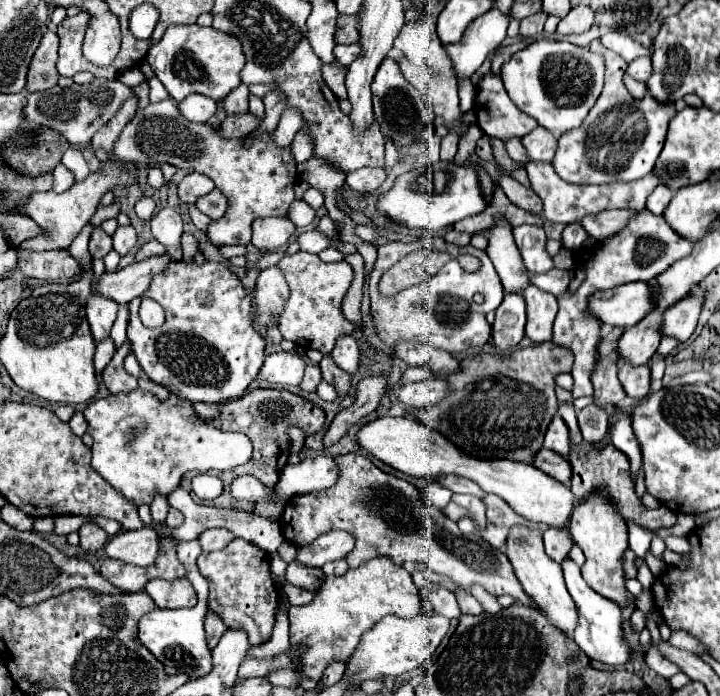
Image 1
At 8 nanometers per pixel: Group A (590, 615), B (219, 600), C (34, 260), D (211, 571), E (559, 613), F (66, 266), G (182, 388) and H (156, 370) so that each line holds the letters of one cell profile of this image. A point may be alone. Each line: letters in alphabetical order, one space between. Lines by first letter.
A
B D
C F
E
G H

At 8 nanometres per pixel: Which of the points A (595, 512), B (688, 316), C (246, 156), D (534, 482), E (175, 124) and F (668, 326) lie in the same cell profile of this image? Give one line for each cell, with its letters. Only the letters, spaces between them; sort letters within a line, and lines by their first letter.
A
B F
C E
D

